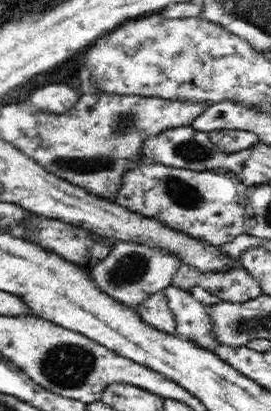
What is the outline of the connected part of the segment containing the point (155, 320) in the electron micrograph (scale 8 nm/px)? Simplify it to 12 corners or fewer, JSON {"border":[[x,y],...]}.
{"border":[[158,291],[138,311],[163,335],[179,335],[165,294]]}

